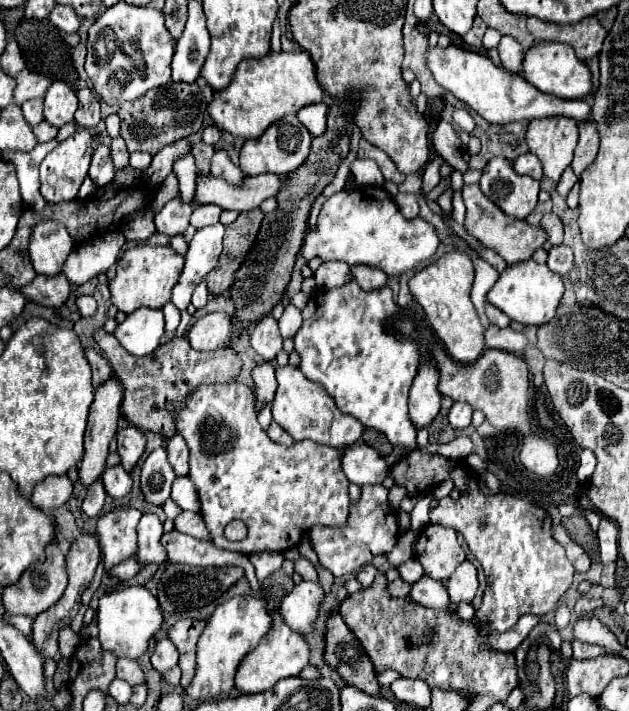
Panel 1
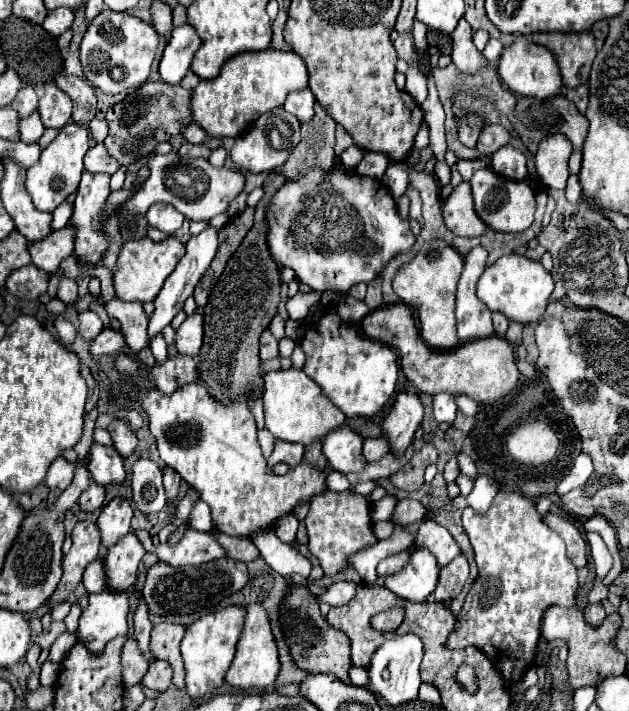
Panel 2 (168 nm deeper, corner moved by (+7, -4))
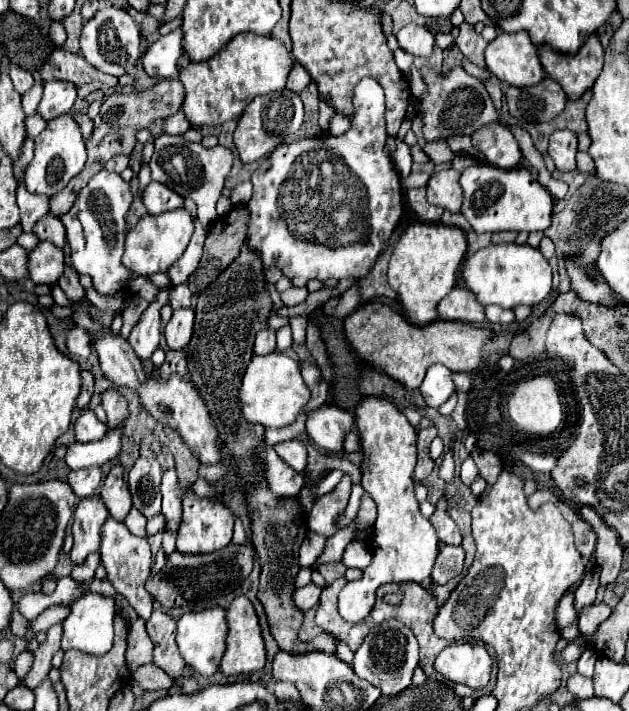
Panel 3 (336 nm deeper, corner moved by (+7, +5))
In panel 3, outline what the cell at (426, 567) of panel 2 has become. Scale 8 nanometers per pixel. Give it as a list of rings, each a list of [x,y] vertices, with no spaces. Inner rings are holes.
[[[364,398],[356,406],[356,428],[360,436],[360,446],[364,452],[362,460],[362,488],[370,492],[372,500],[376,502],[378,516],[372,526],[372,536],[368,540],[370,550],[374,552],[372,562],[362,570],[362,576],[358,580],[348,582],[340,596],[338,596],[338,612],[346,622],[362,622],[373,609],[376,602],[376,588],[386,582],[426,582],[432,572],[432,564],[438,556],[438,538],[434,532],[434,526],[428,518],[420,514],[420,504],[414,496],[414,480],[412,472],[416,466],[416,430],[406,420],[406,416],[386,398]]]

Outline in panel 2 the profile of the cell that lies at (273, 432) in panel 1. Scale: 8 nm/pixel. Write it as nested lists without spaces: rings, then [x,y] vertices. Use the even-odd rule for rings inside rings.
[[[276,439],[274,441],[274,451],[272,451],[270,459],[268,459],[268,465],[274,467],[276,463],[284,461],[284,463],[288,463],[292,467],[302,459],[302,455],[304,455],[304,445],[292,445],[288,441]]]

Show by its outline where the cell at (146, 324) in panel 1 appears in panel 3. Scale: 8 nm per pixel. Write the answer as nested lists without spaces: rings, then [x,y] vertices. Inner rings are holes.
[[[76,326],[66,336],[66,348],[74,356],[88,358],[90,356],[90,348],[92,348],[92,340],[88,340],[88,332],[84,332],[80,326]]]

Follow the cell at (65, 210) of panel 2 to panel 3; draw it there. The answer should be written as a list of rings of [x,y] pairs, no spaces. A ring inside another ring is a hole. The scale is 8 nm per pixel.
[[[22,184],[16,188],[16,202],[20,208],[20,226],[24,232],[32,232],[34,224],[48,214],[48,198],[30,194]]]

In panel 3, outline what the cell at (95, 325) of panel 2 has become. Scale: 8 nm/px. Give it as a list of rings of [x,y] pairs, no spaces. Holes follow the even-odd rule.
[[[66,266],[62,276],[58,278],[58,286],[64,290],[64,294],[70,300],[82,300],[84,298],[84,288],[78,282],[78,272],[72,266]]]

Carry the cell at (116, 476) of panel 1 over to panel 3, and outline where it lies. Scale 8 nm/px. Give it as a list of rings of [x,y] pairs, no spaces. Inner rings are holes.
[[[84,410],[84,412],[78,416],[78,420],[74,422],[76,440],[80,440],[80,442],[100,440],[100,436],[104,436],[106,430],[108,430],[108,426],[102,424],[92,410]]]

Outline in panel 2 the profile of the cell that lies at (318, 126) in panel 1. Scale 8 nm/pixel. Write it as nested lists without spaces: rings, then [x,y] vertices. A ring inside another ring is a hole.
[[[304,89],[304,93],[292,93],[292,97],[288,97],[288,101],[284,103],[284,109],[288,109],[288,113],[296,115],[300,123],[308,123],[314,117],[314,95],[310,89]]]

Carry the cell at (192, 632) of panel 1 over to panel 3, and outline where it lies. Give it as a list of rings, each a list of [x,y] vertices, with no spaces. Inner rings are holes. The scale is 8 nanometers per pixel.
[[[154,610],[150,620],[146,622],[148,636],[154,642],[154,662],[166,670],[174,680],[180,680],[184,676],[184,658],[178,652],[176,646],[176,620],[170,618],[162,610]]]

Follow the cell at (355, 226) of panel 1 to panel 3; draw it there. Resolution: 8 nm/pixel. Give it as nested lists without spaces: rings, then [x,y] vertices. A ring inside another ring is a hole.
[[[362,78],[354,88],[354,114],[348,132],[342,136],[322,134],[280,144],[252,174],[254,194],[248,206],[248,248],[260,256],[264,268],[278,268],[292,286],[304,288],[308,280],[328,280],[366,276],[386,248],[402,216],[402,184],[394,168],[392,154],[386,150],[386,102],[384,90],[376,78]]]

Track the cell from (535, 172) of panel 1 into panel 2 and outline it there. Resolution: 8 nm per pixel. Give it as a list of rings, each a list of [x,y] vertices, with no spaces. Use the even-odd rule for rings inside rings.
[[[504,145],[492,155],[492,169],[498,175],[504,175],[508,179],[526,179],[528,177],[528,167],[526,167],[526,157],[518,149]]]

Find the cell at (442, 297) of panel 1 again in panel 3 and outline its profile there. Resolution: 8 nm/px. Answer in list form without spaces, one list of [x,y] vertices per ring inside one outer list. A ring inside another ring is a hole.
[[[412,222],[400,236],[388,266],[388,284],[398,294],[402,310],[412,324],[430,324],[436,316],[436,304],[454,284],[466,256],[466,234],[456,226]]]

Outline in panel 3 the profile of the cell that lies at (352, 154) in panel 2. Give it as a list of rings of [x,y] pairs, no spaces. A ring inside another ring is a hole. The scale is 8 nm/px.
[[[334,112],[332,114],[332,118],[330,118],[330,134],[344,134],[346,130],[348,130],[348,124],[350,124],[350,120],[348,120],[348,116],[346,114],[342,114],[342,112]]]

